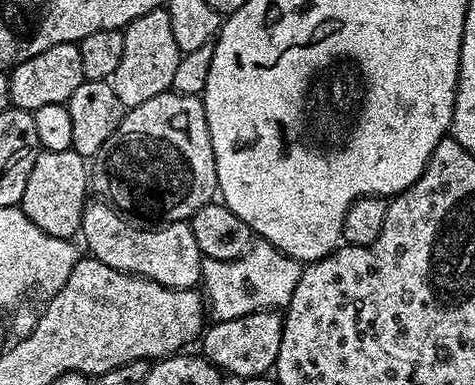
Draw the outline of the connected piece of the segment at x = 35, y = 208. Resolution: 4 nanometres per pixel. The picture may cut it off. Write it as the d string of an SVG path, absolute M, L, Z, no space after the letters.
M73 148L50 150L49 152L42 150L34 162L34 170L30 170L30 178L26 182L26 191L22 194L18 206L26 214L26 218L30 222L34 222L34 226L38 226L38 230L42 230L54 238L72 240L80 231L84 206L89 203L89 200L90 168L85 157L79 156Z

